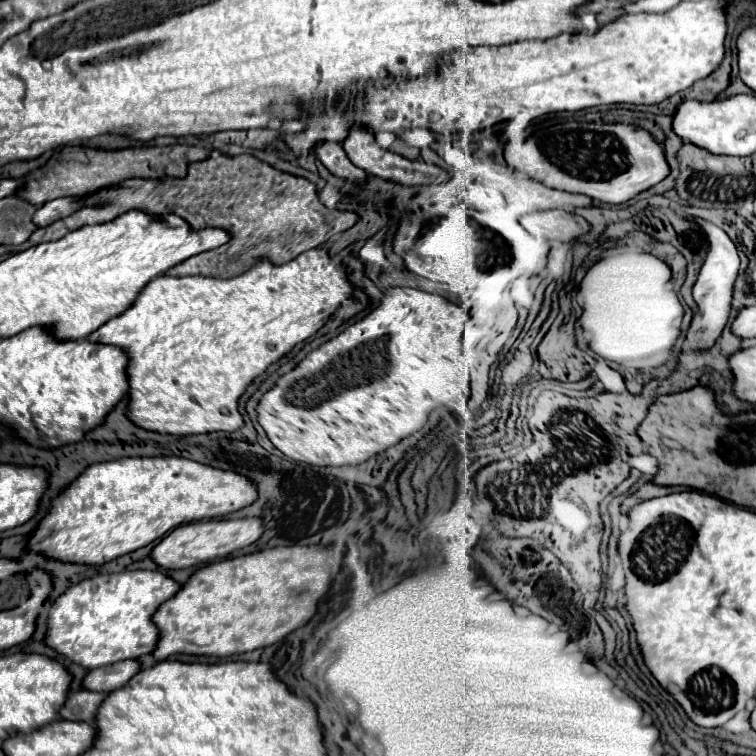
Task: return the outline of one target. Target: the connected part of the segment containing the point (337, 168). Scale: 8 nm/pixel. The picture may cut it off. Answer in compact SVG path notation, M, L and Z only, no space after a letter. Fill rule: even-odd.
M320 142L314 146L314 152L332 174L354 180L354 182L366 180L366 172L348 160L340 142Z

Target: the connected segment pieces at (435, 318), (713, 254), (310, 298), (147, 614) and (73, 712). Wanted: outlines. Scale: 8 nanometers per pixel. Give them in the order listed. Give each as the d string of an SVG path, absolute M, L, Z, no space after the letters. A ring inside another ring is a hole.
M392 288L386 292L386 296L382 298L382 304L380 308L372 310L362 322L356 322L356 324L350 324L342 334L338 334L336 338L332 338L330 342L322 344L318 350L312 350L292 372L284 374L276 386L272 390L268 390L260 402L258 402L258 422L262 424L262 428L266 430L270 442L284 454L288 456L290 460L294 462L302 462L302 464L310 464L310 466L356 466L356 464L362 464L366 462L368 458L388 450L390 446L398 444L400 440L412 436L414 432L418 432L426 422L428 422L428 416L432 410L440 408L440 406L446 406L450 400L462 396L466 392L466 398L468 398L468 380L466 384L462 382L462 376L458 376L458 366L460 366L460 340L462 340L462 326L464 326L464 320L466 320L466 314L462 312L460 306L444 300L442 296L436 296L436 294L428 294L428 292L422 292L422 290L414 290L414 288Z
M690 218L690 220L696 220L704 228L704 234L708 236L708 256L706 256L706 260L702 264L702 270L698 274L698 280L694 284L694 300L698 304L698 314L692 320L692 326L688 330L688 340L694 342L694 330L704 328L706 330L704 338L698 344L694 344L692 348L708 348L718 340L718 336L724 332L724 328L730 322L734 284L736 284L736 278L738 278L742 266L740 266L738 246L734 244L734 240L722 228L714 226L706 220L700 220L700 218Z
M320 246L320 248L312 248L308 252L302 252L300 256L296 256L294 260L290 260L286 264L270 264L268 260L256 260L256 264L250 270L242 272L240 276L232 276L232 278L214 278L214 276L200 276L200 274L198 276L160 276L160 278L152 280L140 292L140 296L132 304L132 308L128 308L124 314L112 318L108 324L98 328L96 334L92 334L92 340L116 344L116 346L122 346L124 350L128 350L128 354L130 354L130 366L128 366L130 406L128 406L128 416L138 426L142 426L146 430L154 430L154 432L164 432L164 434L204 434L204 432L216 432L216 430L234 432L234 430L242 428L242 424L244 424L242 414L238 412L238 400L244 394L244 390L248 388L248 384L256 376L264 374L270 364L274 364L282 356L286 356L286 352L290 352L296 344L314 336L318 332L318 328L322 328L326 324L326 320L334 312L338 312L348 298L352 298L352 294L354 294L354 286L350 282L350 270L340 260L334 260L326 252L324 246Z
M130 570L86 578L54 602L46 644L88 670L152 654L160 640L160 628L152 618L160 604L176 596L180 588L180 582L156 570Z
M78 690L68 696L66 704L60 710L62 718L68 720L90 720L94 722L98 704L104 700L104 694L100 692L90 692L90 690Z

